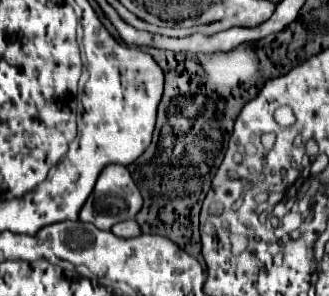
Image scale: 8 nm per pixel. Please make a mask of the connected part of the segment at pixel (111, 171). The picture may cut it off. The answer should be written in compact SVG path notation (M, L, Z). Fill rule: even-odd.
M107 165L103 169L103 173L99 175L93 193L89 195L87 203L83 205L79 219L93 223L99 229L109 229L119 221L133 219L141 211L141 207L143 207L143 197L139 195L139 189L137 189L135 181L131 179L129 169L125 165Z

